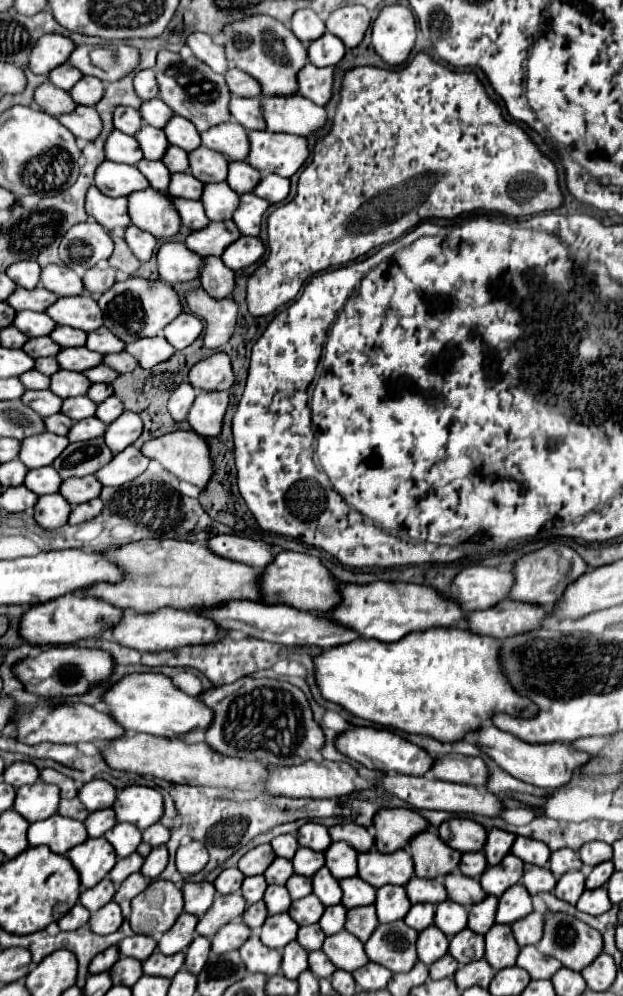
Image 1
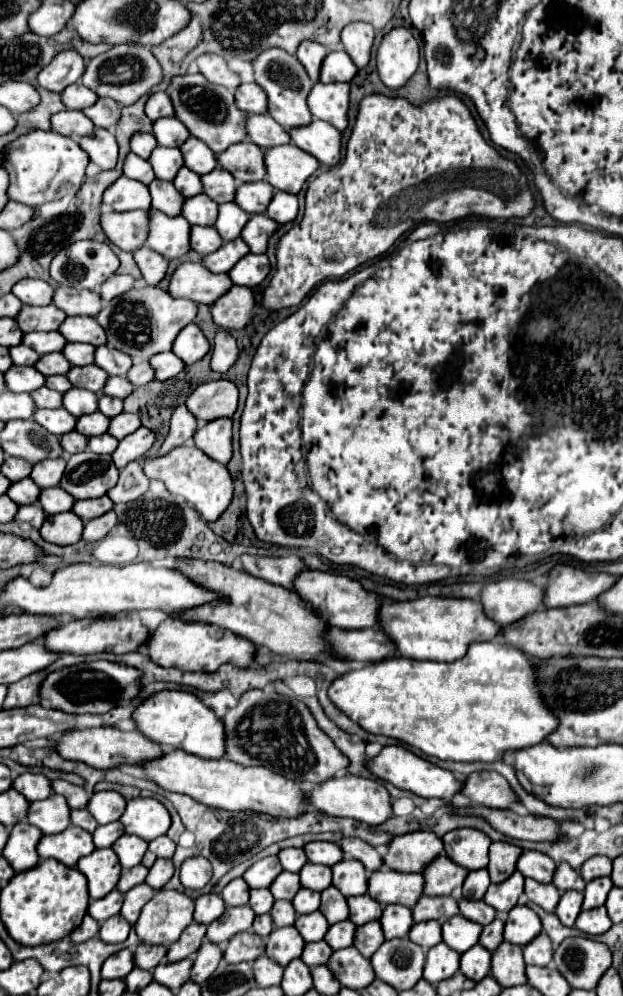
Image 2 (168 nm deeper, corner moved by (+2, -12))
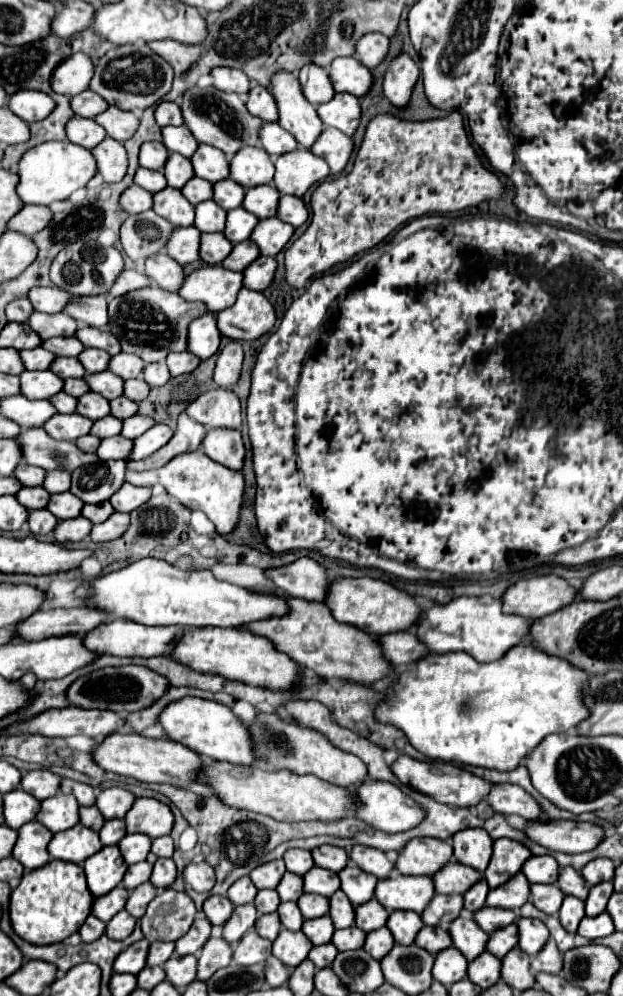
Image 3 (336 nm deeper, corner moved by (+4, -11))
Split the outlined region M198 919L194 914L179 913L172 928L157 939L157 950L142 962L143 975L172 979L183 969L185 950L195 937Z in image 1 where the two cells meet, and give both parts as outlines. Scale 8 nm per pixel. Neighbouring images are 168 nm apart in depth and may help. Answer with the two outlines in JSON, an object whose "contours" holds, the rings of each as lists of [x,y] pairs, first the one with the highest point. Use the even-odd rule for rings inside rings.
{"contours":[[[[179,913],[172,928],[157,939],[158,951],[165,955],[171,955],[187,950],[195,937],[198,919],[194,914]]],[[[154,950],[152,955],[142,962],[143,975],[172,979],[180,969],[183,969],[185,951],[177,954],[165,955]]]]}

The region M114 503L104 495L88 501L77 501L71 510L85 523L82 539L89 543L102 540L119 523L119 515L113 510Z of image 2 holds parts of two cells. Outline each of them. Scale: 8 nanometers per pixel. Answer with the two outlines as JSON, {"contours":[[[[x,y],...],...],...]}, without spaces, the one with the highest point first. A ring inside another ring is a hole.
{"contours":[[[[104,495],[104,497],[93,498],[93,500],[77,501],[71,511],[80,516],[80,519],[85,523],[107,514],[109,510],[113,510],[113,506],[115,504],[108,498],[108,495]]],[[[109,510],[107,514],[85,522],[82,539],[89,543],[100,541],[106,537],[108,533],[111,533],[112,529],[115,529],[118,523],[119,515],[116,515],[116,511]]]]}

